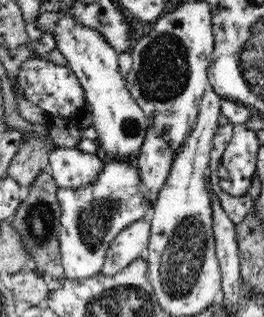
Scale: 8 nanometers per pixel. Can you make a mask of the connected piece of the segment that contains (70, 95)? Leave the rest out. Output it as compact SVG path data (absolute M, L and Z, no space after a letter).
M29 57L20 65L18 81L28 101L47 112L48 118L72 117L80 107L86 107L85 93L76 74L68 66L60 66L42 58Z

